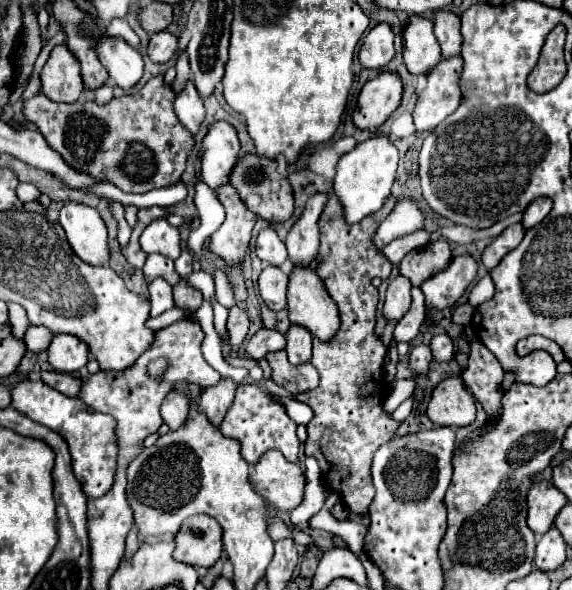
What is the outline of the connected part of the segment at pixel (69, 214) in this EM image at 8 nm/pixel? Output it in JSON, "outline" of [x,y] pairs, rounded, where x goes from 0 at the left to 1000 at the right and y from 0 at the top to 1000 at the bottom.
{"outline":[[[117,342],[107,353],[103,380],[117,397],[117,410],[128,427],[159,451],[177,451],[191,444],[187,383],[173,359],[159,349],[135,342]]]}

